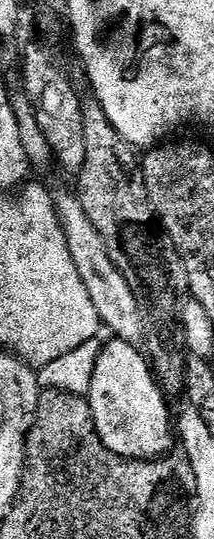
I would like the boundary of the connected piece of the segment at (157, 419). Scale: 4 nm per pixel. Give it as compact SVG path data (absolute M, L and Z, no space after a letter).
M112 338L103 343L103 352L97 357L97 369L93 373L93 385L85 396L89 404L89 419L101 441L114 455L121 459L158 459L170 452L173 443L173 415L167 412L163 400L164 388L153 374L148 356L136 344L126 343L123 339Z

